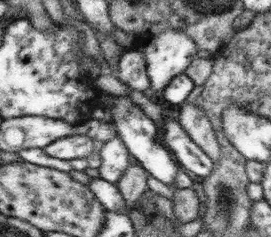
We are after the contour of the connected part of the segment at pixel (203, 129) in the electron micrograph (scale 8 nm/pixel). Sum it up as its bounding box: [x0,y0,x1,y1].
[179,102,221,163]

